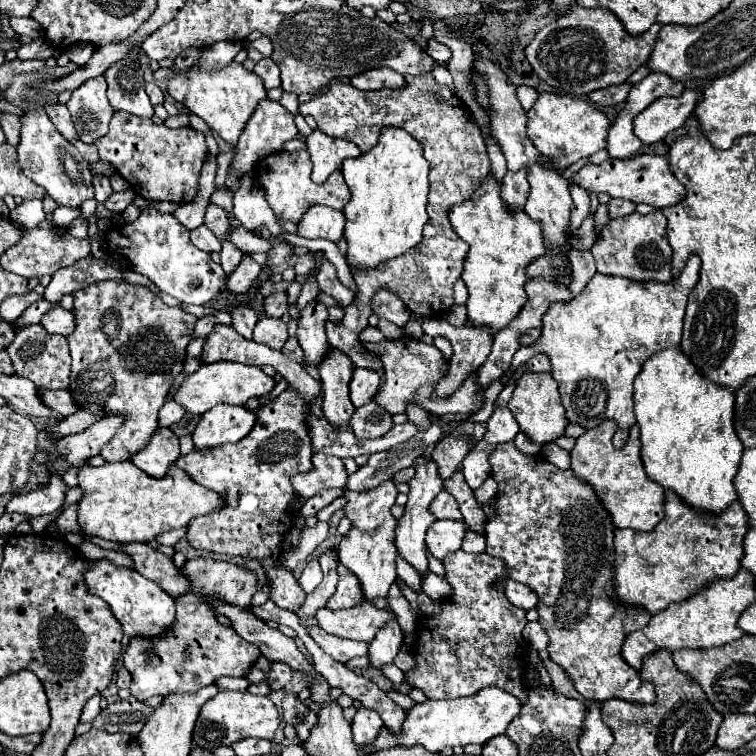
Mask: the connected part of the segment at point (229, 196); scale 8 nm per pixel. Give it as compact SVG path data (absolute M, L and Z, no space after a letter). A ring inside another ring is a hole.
M221 189L221 191L213 191L213 195L211 195L211 203L215 203L215 205L219 205L219 207L223 207L227 213L229 213L229 217L231 217L231 225L233 227L237 227L239 225L239 221L233 217L233 193L231 191L227 191L227 189Z

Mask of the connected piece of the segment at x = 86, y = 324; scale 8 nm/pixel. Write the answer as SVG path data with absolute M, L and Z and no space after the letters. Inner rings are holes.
M101 281L93 283L77 293L75 297L75 319L77 327L67 337L69 349L73 357L71 365L71 385L69 391L77 399L81 407L97 409L103 407L105 413L123 413L127 417L127 423L115 433L115 437L101 449L101 455L109 463L127 461L133 453L143 449L147 441L151 439L151 433L157 429L157 411L163 407L167 391L173 383L173 379L183 369L185 349L191 341L191 333L195 327L197 317L185 313L179 307L169 307L157 297L151 289L141 285L129 285L125 281Z

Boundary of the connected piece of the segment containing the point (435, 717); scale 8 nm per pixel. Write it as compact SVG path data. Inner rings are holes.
M485 687L481 689L481 693L449 701L425 701L407 711L407 719L399 735L383 727L369 751L379 751L395 745L423 745L429 751L439 753L445 747L465 747L467 743L483 745L485 741L505 733L509 723L517 717L517 713L521 713L521 707L521 699L497 687Z

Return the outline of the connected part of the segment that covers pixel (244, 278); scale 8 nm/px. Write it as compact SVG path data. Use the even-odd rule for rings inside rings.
M245 255L239 267L227 277L227 291L233 295L247 293L259 273L261 273L261 265L257 265L249 255Z

